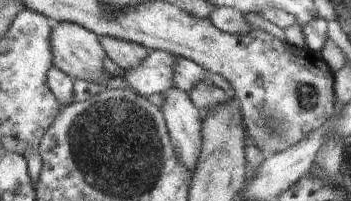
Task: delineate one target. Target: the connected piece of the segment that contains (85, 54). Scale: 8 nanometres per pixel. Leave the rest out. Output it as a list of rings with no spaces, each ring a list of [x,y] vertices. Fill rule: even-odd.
[[[57,22],[57,25],[51,28],[50,45],[52,45],[52,55],[54,55],[53,65],[56,65],[60,71],[64,71],[74,81],[83,79],[88,83],[102,84],[105,53],[100,45],[99,36],[78,24]]]

